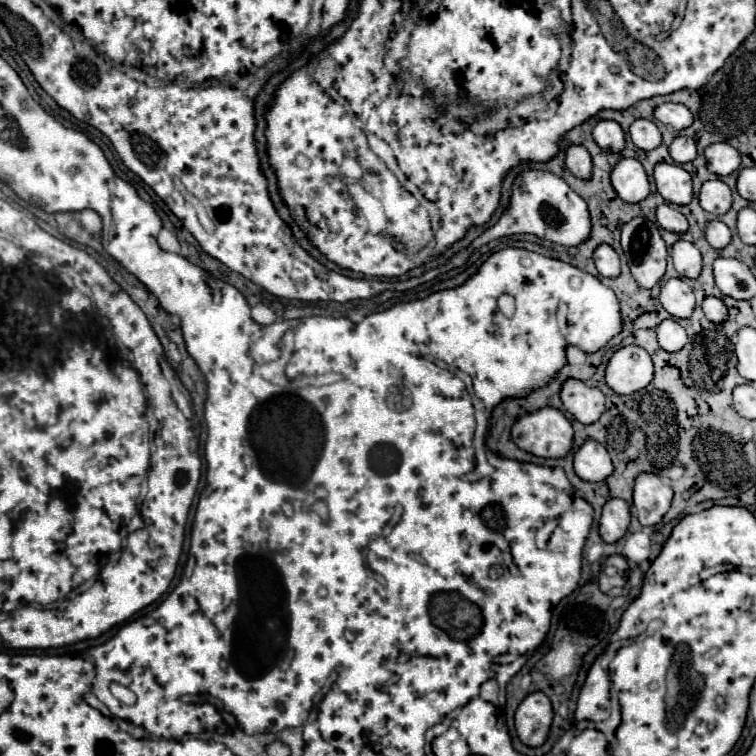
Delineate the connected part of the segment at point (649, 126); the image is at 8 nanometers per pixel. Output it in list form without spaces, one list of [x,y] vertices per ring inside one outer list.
[[[635,119],[629,127],[631,139],[639,149],[657,149],[661,145],[661,133],[657,129],[657,125],[649,119]]]

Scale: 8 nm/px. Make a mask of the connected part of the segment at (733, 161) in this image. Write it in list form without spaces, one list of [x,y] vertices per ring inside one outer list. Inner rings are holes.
[[[711,143],[705,149],[705,159],[707,169],[719,177],[737,171],[741,165],[739,151],[735,151],[735,147],[731,147],[729,143]]]

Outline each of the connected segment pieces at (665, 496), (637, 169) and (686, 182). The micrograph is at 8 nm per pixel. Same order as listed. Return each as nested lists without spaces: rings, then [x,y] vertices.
[[[639,473],[633,487],[633,507],[641,525],[657,525],[669,511],[673,489],[655,473]]]
[[[623,157],[611,171],[611,185],[625,203],[639,203],[649,195],[649,181],[643,165],[633,157]]]
[[[657,163],[653,169],[653,179],[661,197],[675,205],[687,205],[693,199],[691,175],[681,165]]]

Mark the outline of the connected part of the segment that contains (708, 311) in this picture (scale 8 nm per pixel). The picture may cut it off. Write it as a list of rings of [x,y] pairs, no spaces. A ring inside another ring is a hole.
[[[705,297],[701,307],[703,307],[705,317],[707,317],[709,321],[713,321],[713,323],[721,323],[721,321],[727,317],[727,307],[725,307],[723,301],[717,299],[717,297]]]

